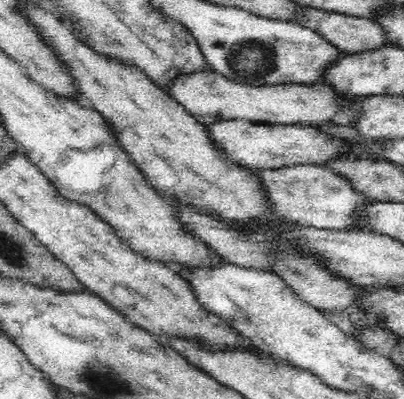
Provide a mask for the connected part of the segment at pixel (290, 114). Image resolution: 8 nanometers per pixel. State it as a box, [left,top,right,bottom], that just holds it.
[164,66,353,126]

